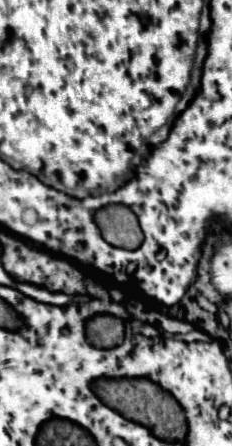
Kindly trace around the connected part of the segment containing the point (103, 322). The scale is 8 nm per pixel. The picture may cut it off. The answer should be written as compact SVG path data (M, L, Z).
M95 315L87 321L87 341L99 349L113 349L125 339L125 325L115 315Z

